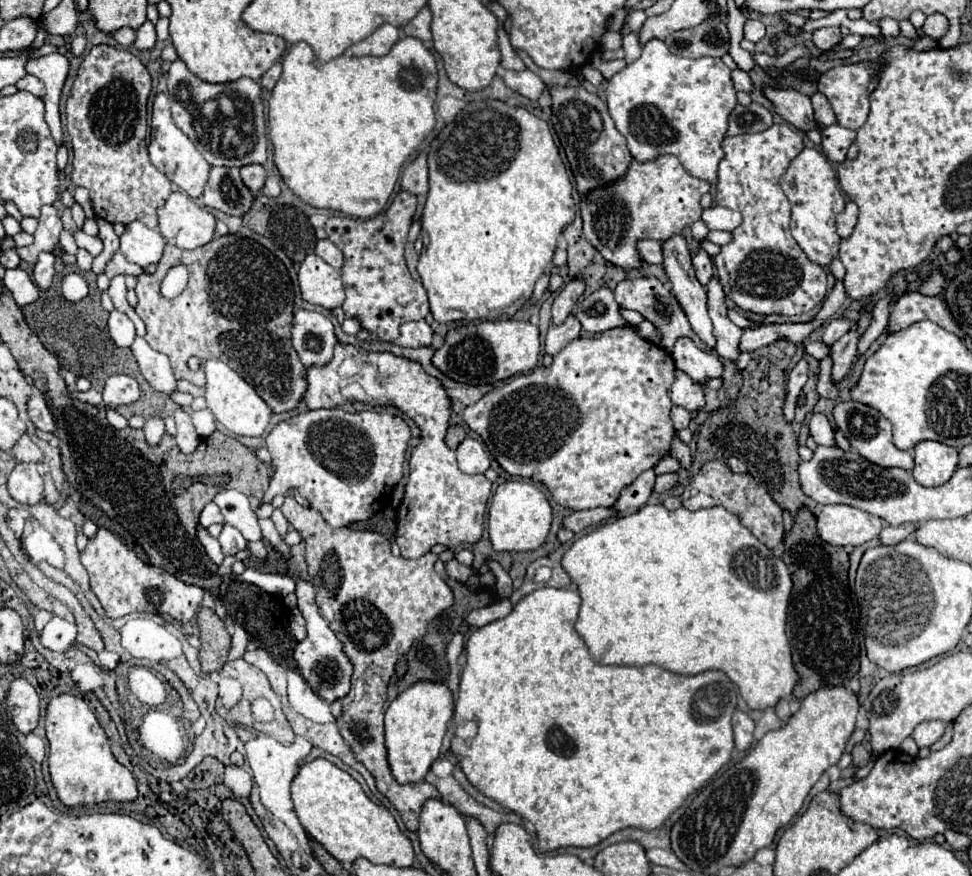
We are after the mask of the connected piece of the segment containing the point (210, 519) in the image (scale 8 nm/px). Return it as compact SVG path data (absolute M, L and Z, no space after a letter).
M208 503L204 509L202 509L202 515L200 515L200 523L204 527L210 527L212 523L222 523L224 517L220 513L220 507L216 507L216 503Z

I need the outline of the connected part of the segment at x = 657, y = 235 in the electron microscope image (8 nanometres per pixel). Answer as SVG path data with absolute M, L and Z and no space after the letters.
M658 155L646 163L632 159L624 177L582 195L584 237L608 263L624 271L640 269L642 257L636 243L640 239L670 239L682 233L684 227L700 219L700 197L710 189L708 181L686 173L674 155Z

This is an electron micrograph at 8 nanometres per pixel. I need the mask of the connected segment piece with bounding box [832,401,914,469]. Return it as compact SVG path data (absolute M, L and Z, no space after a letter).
M842 401L842 403L836 403L834 409L832 409L832 415L834 415L834 421L836 421L836 427L842 431L842 435L846 439L850 439L850 445L862 455L866 457L868 461L880 465L880 467L900 467L900 469L912 469L914 467L914 459L908 451L902 451L898 449L894 443L892 443L892 425L888 423L888 419L876 411L874 407L870 405L864 405L864 403L858 403L858 401Z

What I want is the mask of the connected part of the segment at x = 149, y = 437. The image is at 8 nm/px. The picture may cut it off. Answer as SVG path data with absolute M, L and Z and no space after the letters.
M148 417L146 419L146 425L144 425L144 435L146 435L146 441L150 445L158 445L160 437L164 435L164 421L162 417Z

